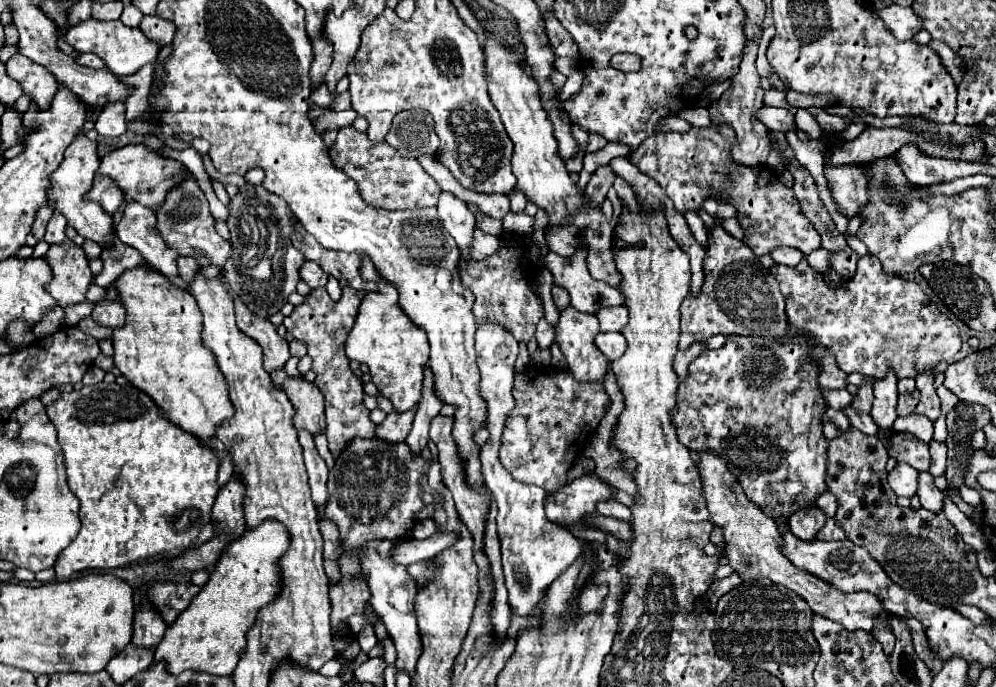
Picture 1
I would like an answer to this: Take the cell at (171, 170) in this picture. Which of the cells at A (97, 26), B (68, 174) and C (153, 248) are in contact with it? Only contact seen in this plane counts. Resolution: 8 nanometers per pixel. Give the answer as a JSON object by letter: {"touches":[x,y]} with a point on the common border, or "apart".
{"A":"apart","B":{"touches":[98,166]},"C":{"touches":[140,204]}}

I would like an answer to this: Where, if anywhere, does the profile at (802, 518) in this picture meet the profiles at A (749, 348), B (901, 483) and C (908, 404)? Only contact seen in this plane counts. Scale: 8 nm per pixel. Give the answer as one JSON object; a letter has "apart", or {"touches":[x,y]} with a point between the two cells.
{"A":{"touches":[799,509]},"B":"apart","C":"apart"}

